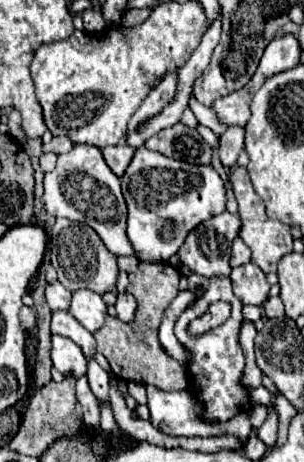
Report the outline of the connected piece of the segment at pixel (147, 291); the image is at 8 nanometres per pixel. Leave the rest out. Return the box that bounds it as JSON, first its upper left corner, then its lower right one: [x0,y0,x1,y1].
[95,261,189,391]

